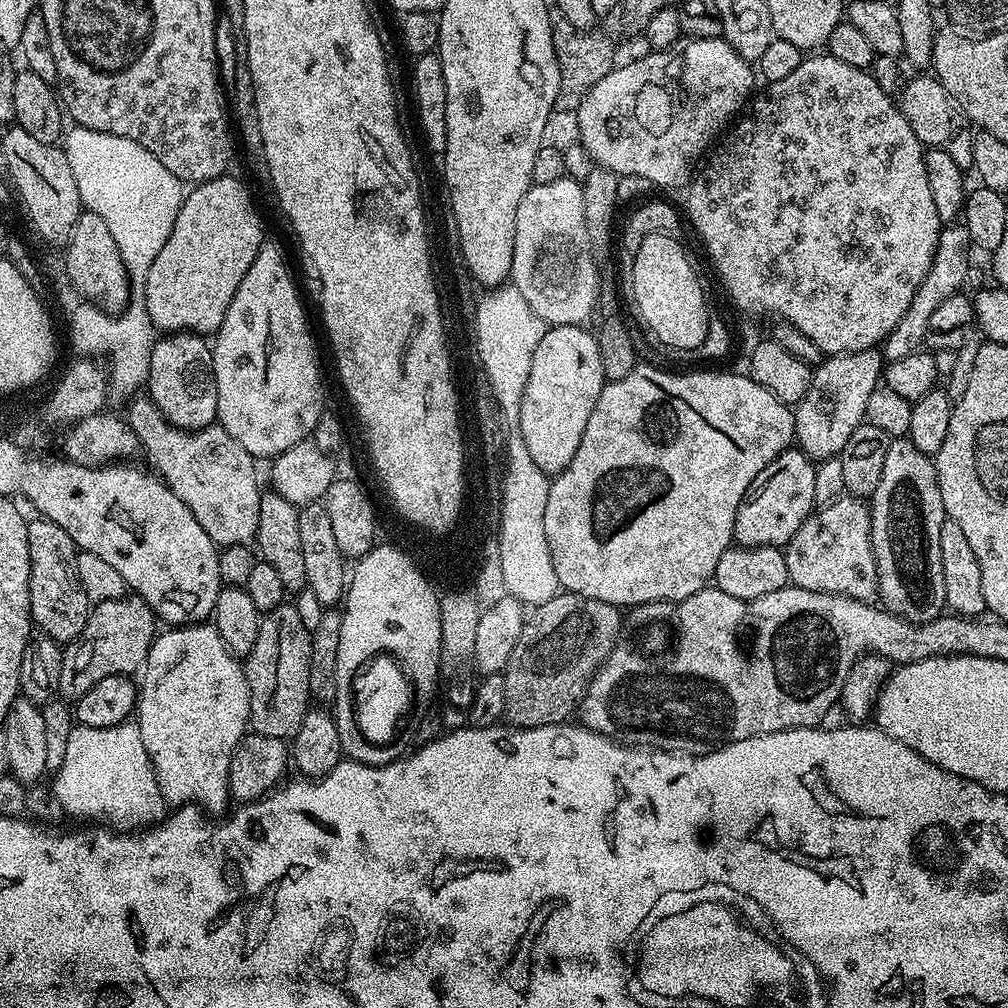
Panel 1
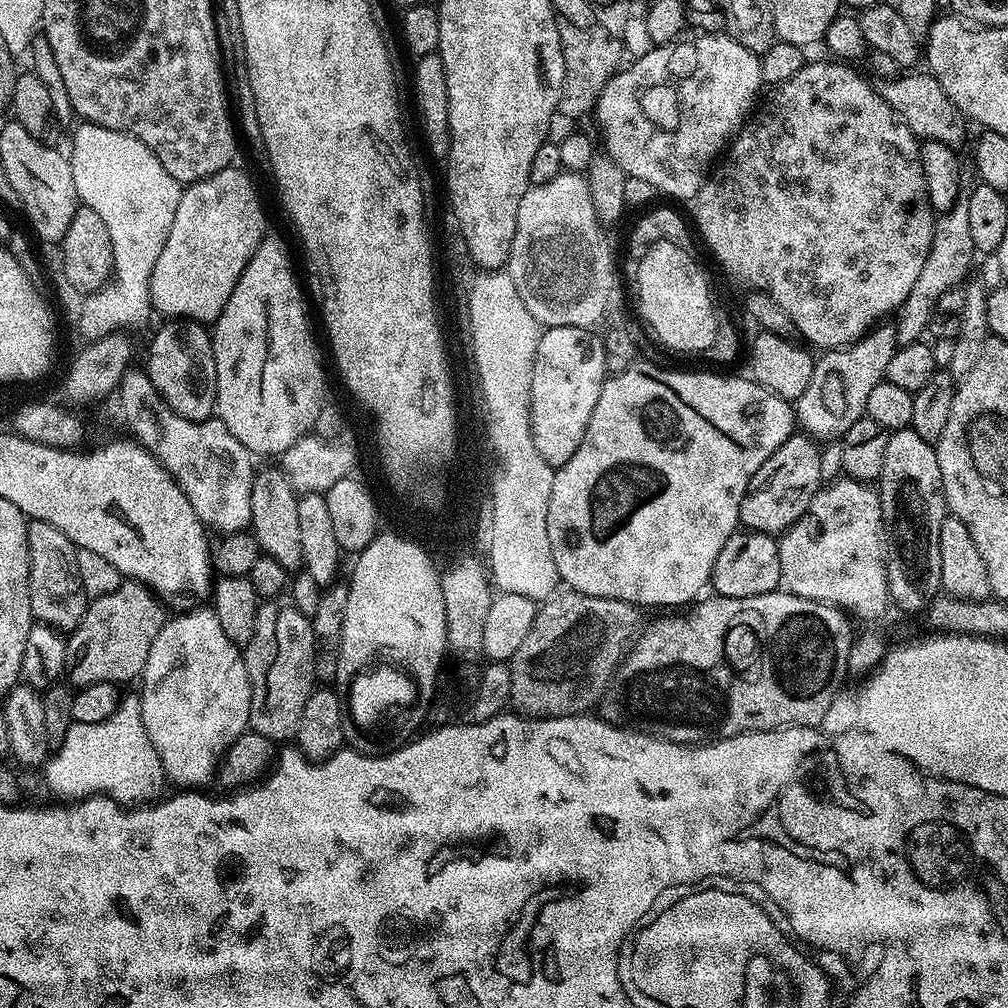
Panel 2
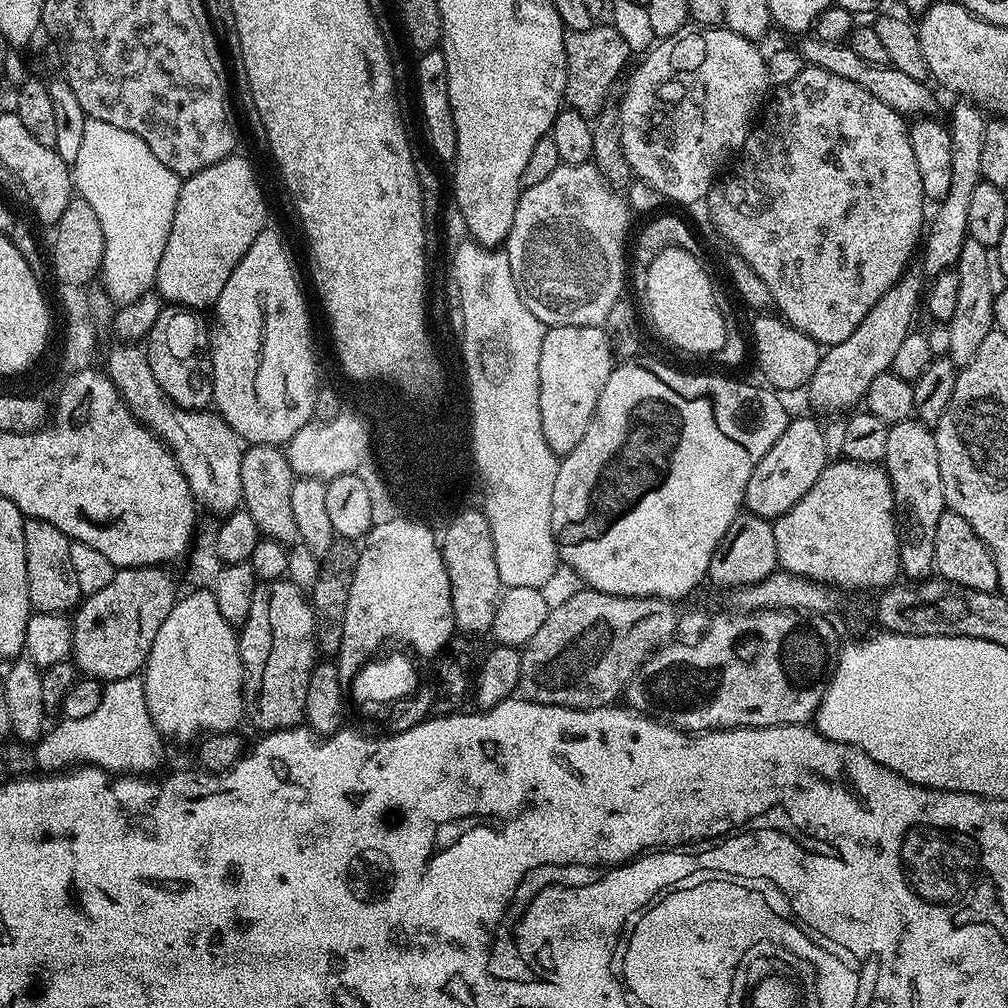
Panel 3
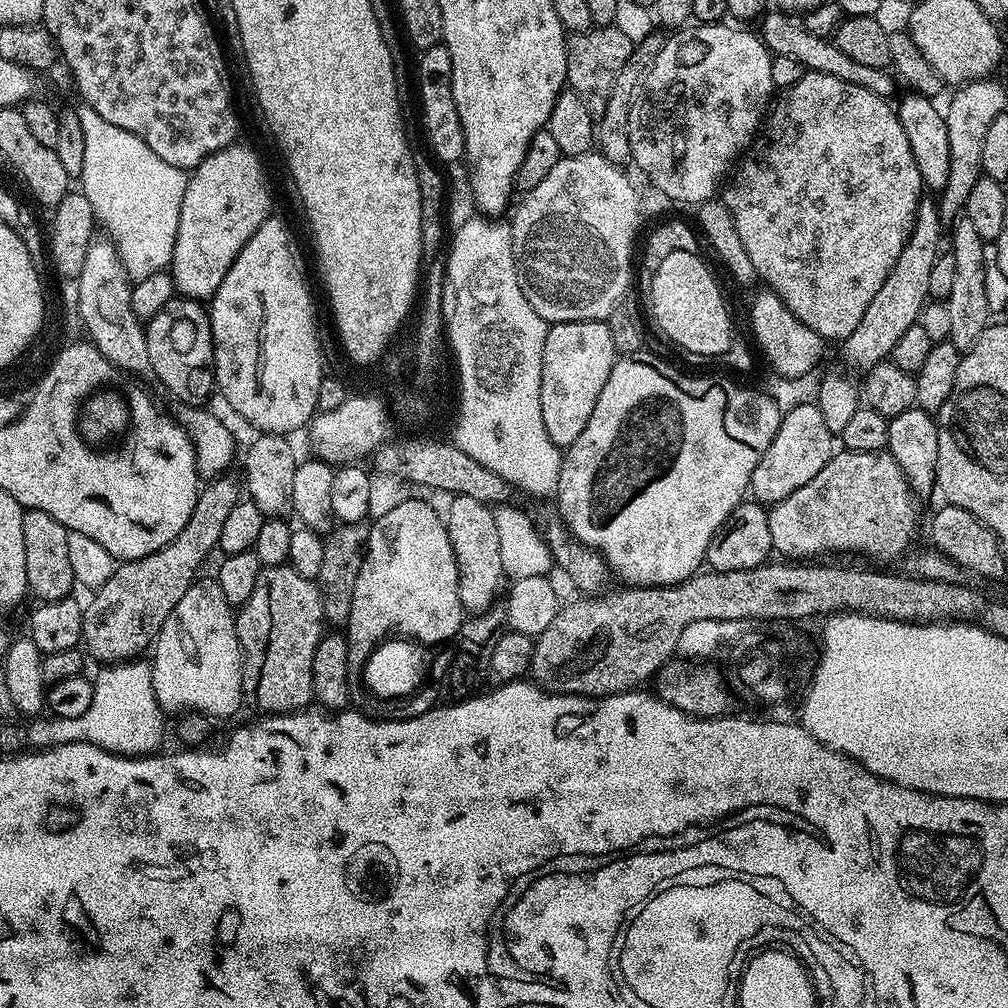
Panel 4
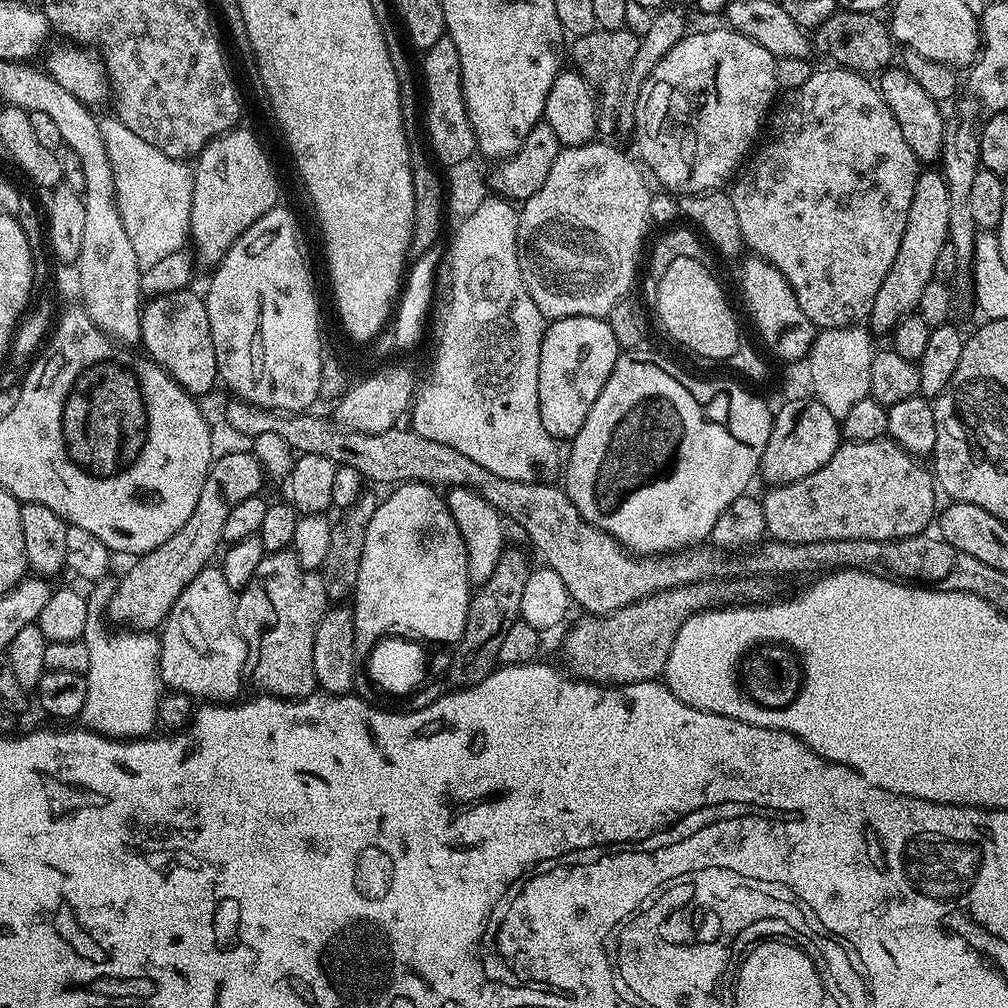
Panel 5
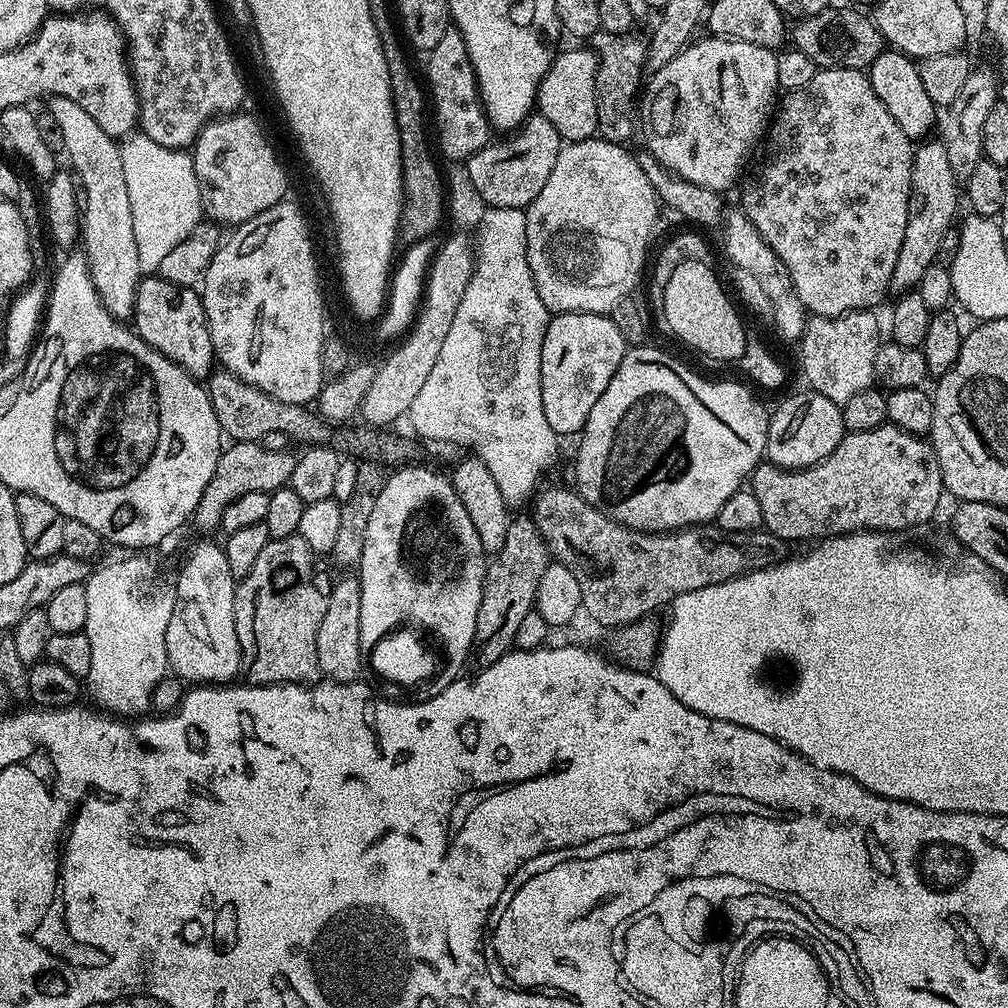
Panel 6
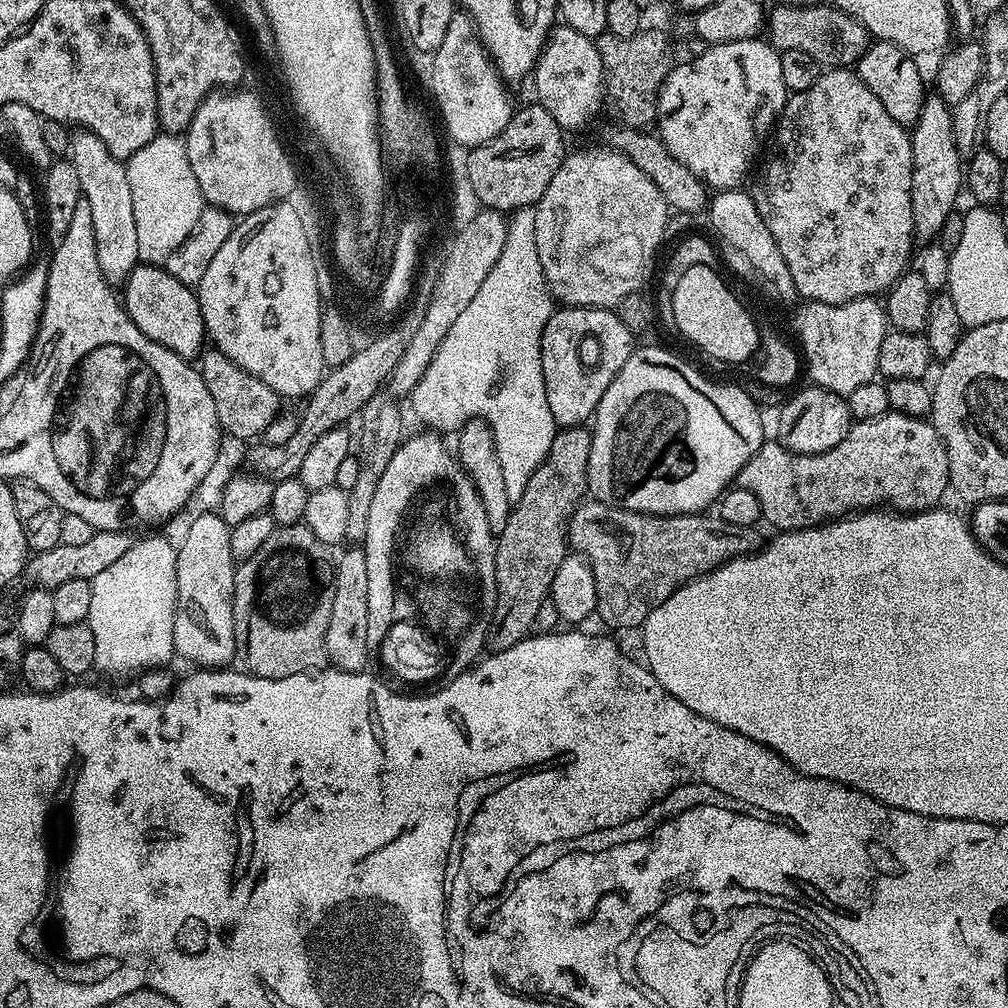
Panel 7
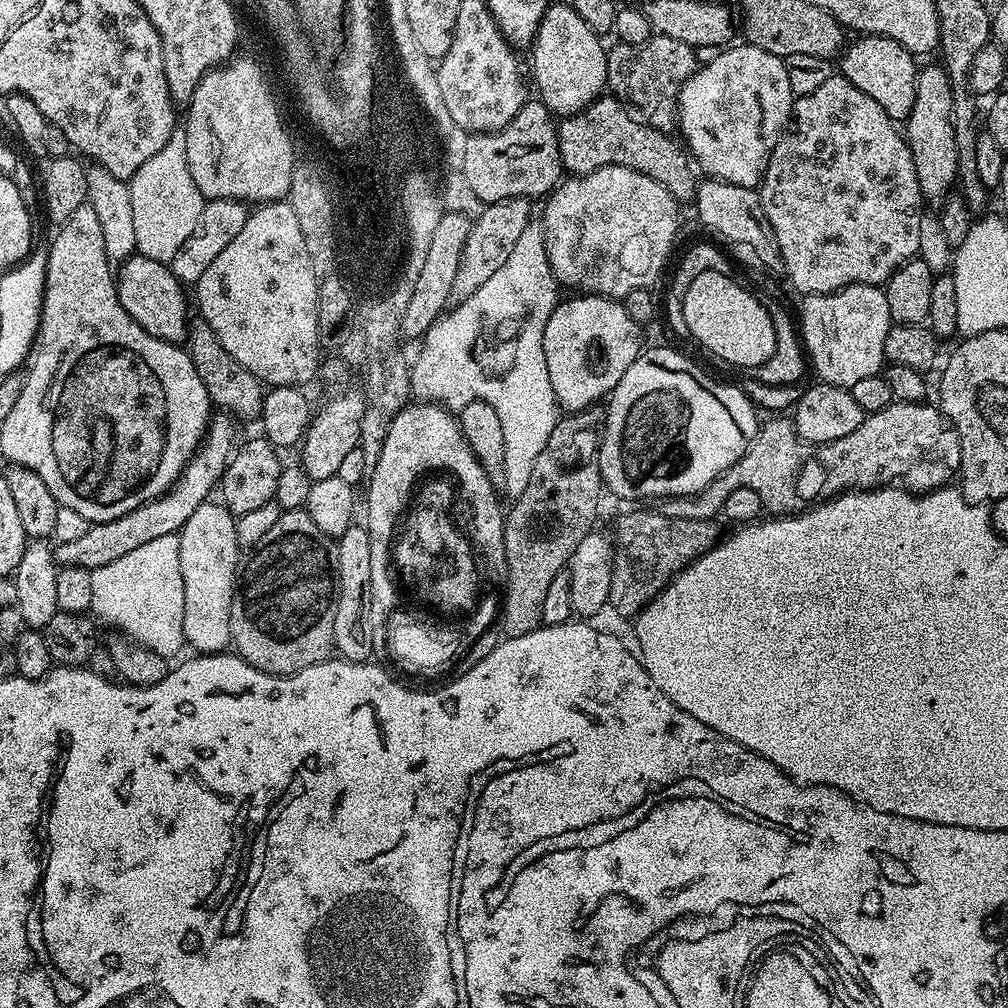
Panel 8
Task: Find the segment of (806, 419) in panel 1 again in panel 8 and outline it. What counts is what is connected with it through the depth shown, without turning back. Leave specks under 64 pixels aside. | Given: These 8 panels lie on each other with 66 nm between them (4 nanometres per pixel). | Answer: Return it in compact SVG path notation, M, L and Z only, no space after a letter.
M939 63L928 64L925 68L923 65L916 73L914 110L910 110L902 128L902 135L907 140L908 149L914 158L914 170L918 174L920 193L928 202L947 200L957 187L960 175L958 142L954 138L952 121L952 90L950 78Z

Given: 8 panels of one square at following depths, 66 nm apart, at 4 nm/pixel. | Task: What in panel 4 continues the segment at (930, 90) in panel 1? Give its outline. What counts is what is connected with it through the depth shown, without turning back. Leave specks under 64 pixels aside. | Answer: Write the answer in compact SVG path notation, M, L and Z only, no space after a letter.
M768 10L763 13L759 24L758 35L773 56L795 58L798 62L802 62L802 66L807 71L830 74L834 78L854 82L854 86L862 86L866 90L885 98L891 97L891 92L896 88L897 81L891 71L881 70L874 66L862 66L860 62L854 62L852 58L842 54L842 50L838 50L831 39L818 34L810 34L810 30L806 30L804 23L795 15L783 10Z

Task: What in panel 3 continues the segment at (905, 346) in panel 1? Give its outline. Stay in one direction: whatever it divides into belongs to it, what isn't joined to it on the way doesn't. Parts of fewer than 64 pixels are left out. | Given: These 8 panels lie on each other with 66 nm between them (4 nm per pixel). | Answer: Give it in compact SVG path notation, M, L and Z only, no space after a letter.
M960 102L952 112L952 120L948 124L950 134L950 190L946 190L946 198L935 205L936 213L931 213L926 235L922 240L922 256L924 252L925 277L931 278L955 269L963 243L969 238L966 226L966 213L974 186L980 184L982 174L982 138L986 135L988 120L985 113L971 102Z

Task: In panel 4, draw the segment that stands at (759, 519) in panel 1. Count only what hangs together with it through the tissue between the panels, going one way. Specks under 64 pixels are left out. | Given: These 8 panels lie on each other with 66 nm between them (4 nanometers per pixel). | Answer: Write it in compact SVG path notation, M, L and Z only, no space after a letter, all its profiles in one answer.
M815 402L796 404L785 411L780 417L780 428L774 434L770 446L766 446L766 454L762 454L762 462L754 466L754 474L750 485L750 492L759 503L771 506L782 502L798 486L806 486L822 466L826 466L828 459L834 454L832 448L834 434L826 430L826 421L822 419L820 405Z

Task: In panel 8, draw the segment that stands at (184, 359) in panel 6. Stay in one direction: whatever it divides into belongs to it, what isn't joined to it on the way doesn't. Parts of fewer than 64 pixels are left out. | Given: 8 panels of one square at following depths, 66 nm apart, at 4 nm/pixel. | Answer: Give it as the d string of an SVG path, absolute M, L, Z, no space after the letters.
M133 254L119 265L115 277L118 298L126 314L130 314L146 334L154 334L154 338L162 338L171 344L183 345L187 341L190 300L184 297L185 285L180 283L165 261Z

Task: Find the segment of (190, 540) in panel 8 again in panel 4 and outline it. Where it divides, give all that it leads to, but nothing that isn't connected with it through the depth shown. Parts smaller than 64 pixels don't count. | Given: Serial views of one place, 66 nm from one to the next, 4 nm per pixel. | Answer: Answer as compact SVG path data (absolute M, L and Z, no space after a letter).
M215 578L197 579L178 598L178 606L156 635L150 663L156 701L165 713L191 710L207 718L232 716L245 703L244 651L236 636L236 616Z

